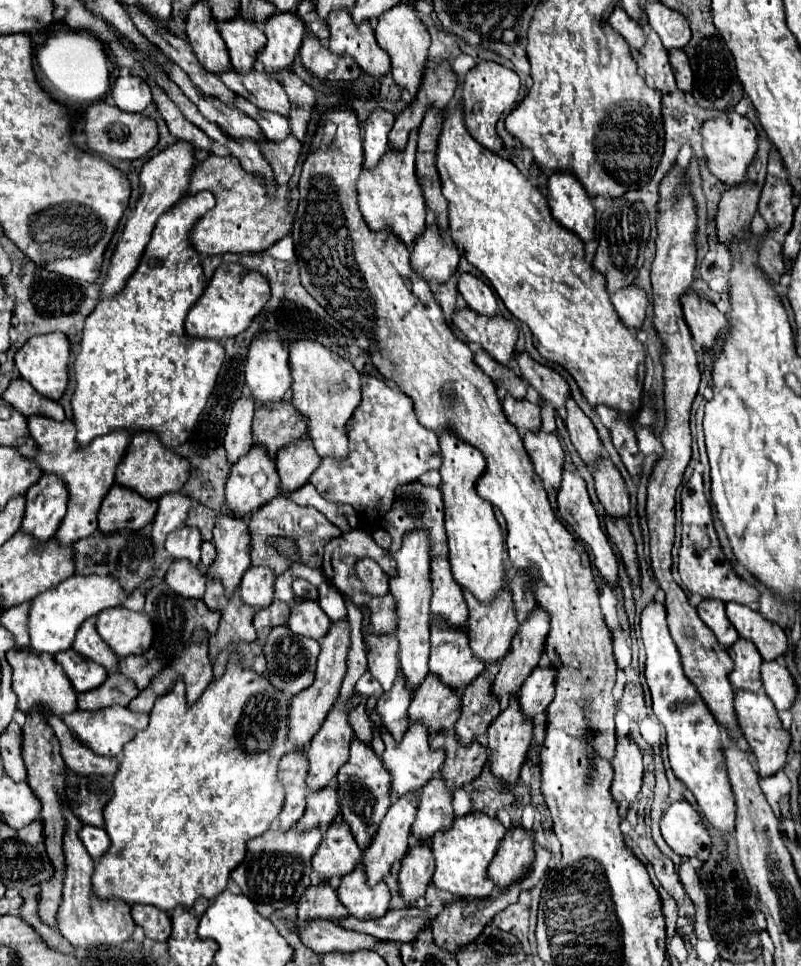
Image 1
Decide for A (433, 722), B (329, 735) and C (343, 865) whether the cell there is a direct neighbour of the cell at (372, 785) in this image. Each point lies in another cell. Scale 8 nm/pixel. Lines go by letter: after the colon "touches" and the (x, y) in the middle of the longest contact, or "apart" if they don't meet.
A: apart
B: touches (346, 761)
C: touches (351, 834)

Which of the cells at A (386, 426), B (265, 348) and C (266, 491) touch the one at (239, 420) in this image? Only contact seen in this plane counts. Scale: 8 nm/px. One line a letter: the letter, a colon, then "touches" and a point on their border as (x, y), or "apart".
A: apart
B: touches (252, 398)
C: touches (243, 455)

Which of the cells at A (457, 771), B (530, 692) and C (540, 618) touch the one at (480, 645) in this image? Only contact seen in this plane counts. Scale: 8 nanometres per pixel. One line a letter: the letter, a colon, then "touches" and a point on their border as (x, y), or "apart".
A: apart
B: apart
C: touches (510, 644)

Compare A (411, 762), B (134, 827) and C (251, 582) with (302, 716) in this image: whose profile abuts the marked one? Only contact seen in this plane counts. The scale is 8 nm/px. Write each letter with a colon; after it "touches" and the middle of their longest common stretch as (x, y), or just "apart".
A: apart
B: touches (287, 724)
C: apart

